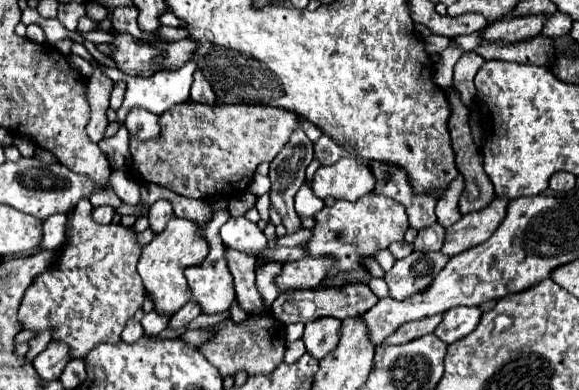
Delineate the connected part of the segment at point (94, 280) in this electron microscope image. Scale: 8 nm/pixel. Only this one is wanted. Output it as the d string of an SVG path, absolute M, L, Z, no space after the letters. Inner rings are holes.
M87 199L77 203L57 265L33 281L19 307L19 321L25 329L51 329L53 339L69 343L71 357L79 359L93 345L121 341L119 335L125 321L143 305L145 293L137 273L137 261L141 257L137 233L119 223L95 223L91 209Z

